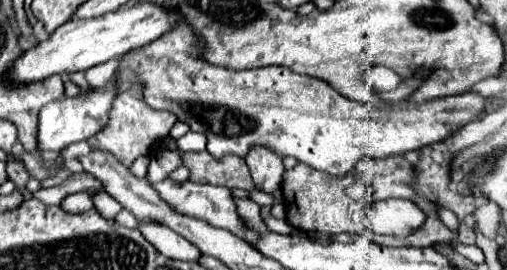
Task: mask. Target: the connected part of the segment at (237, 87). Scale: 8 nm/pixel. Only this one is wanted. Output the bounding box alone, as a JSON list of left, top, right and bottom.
[117,19,491,175]

